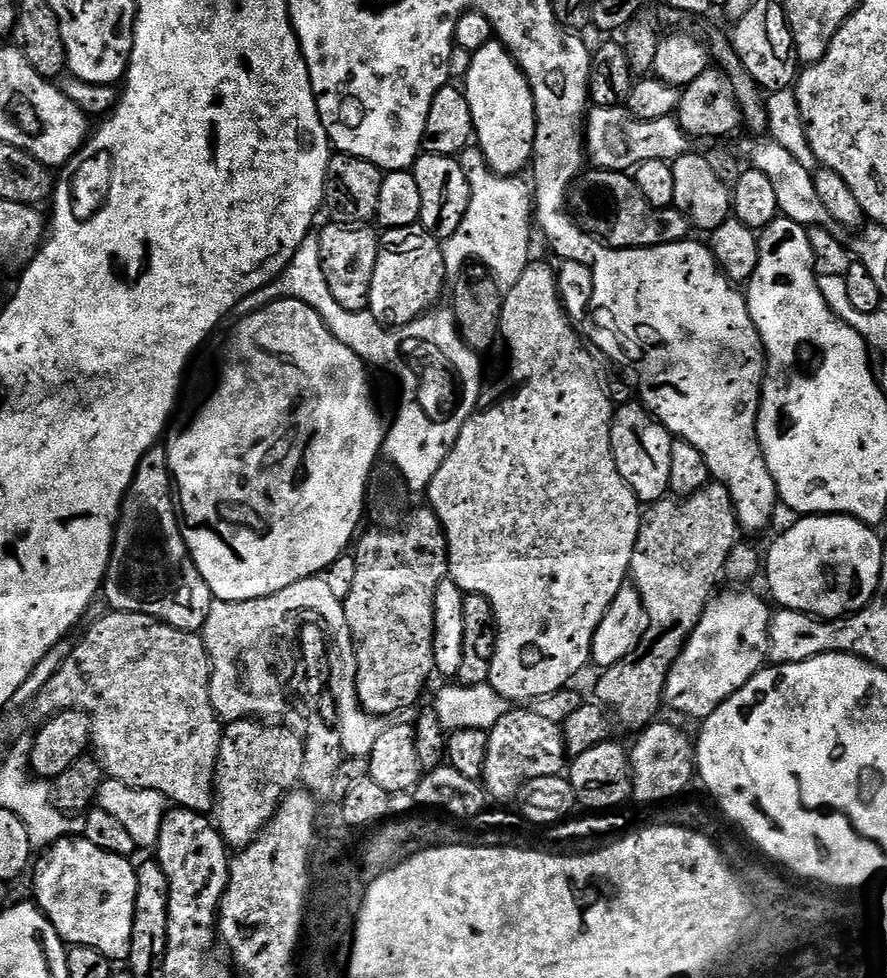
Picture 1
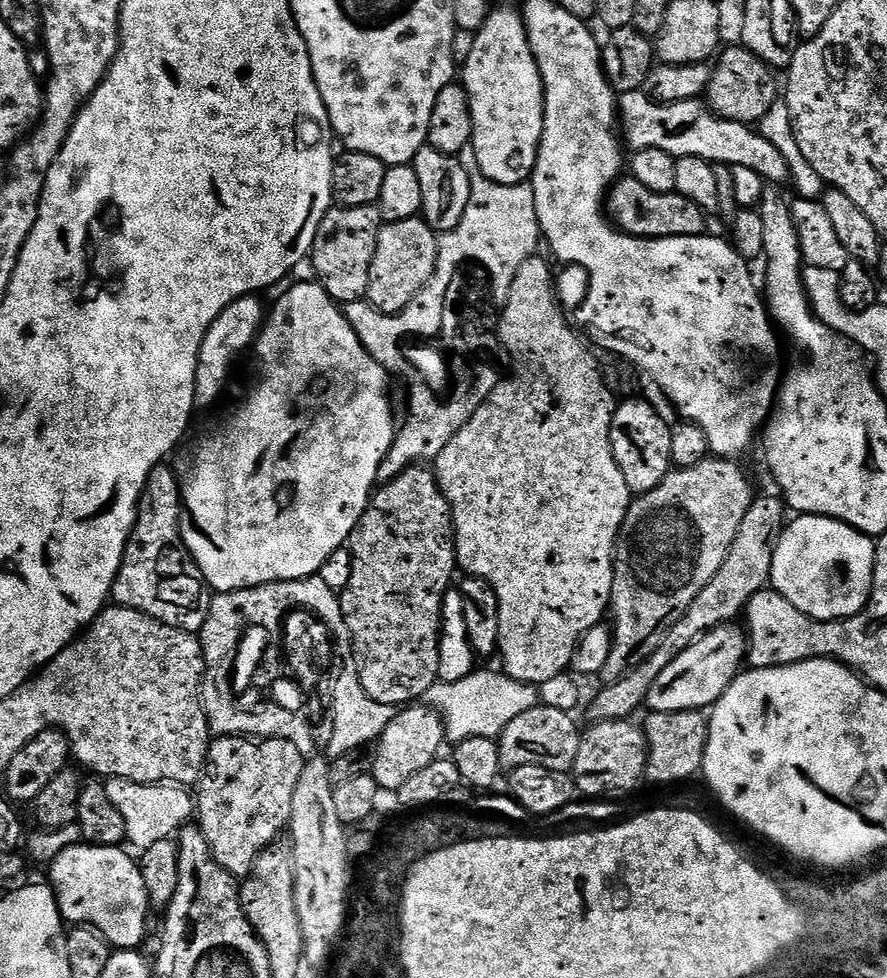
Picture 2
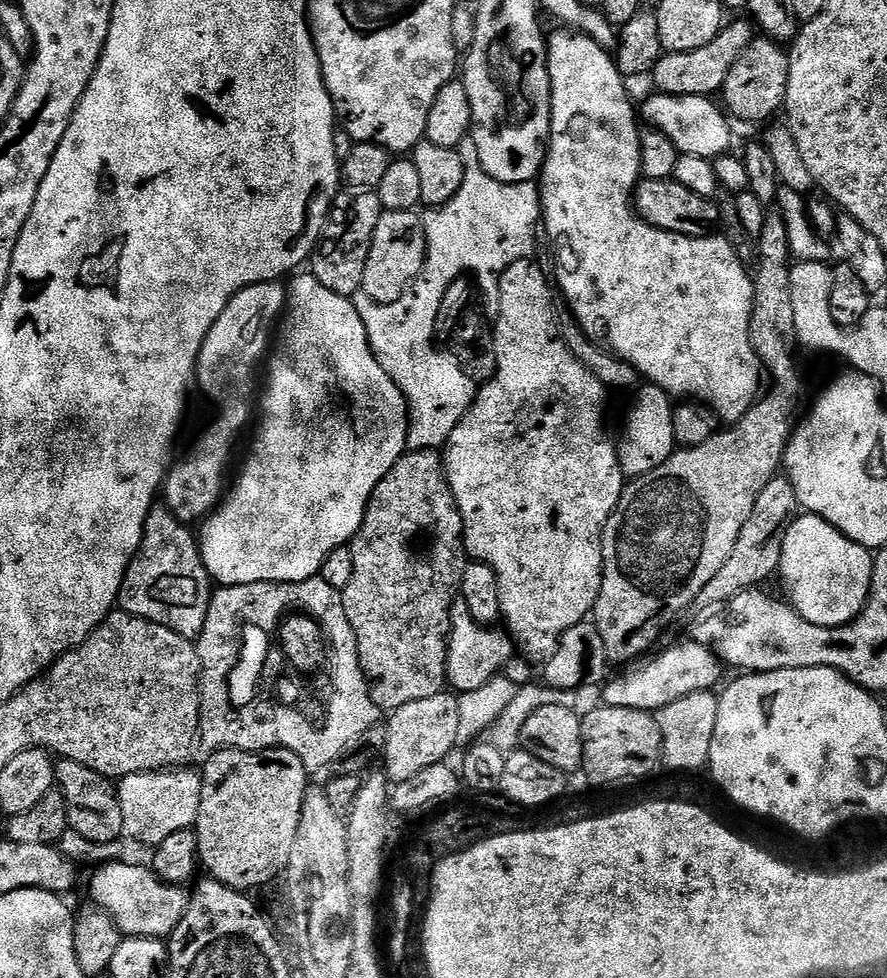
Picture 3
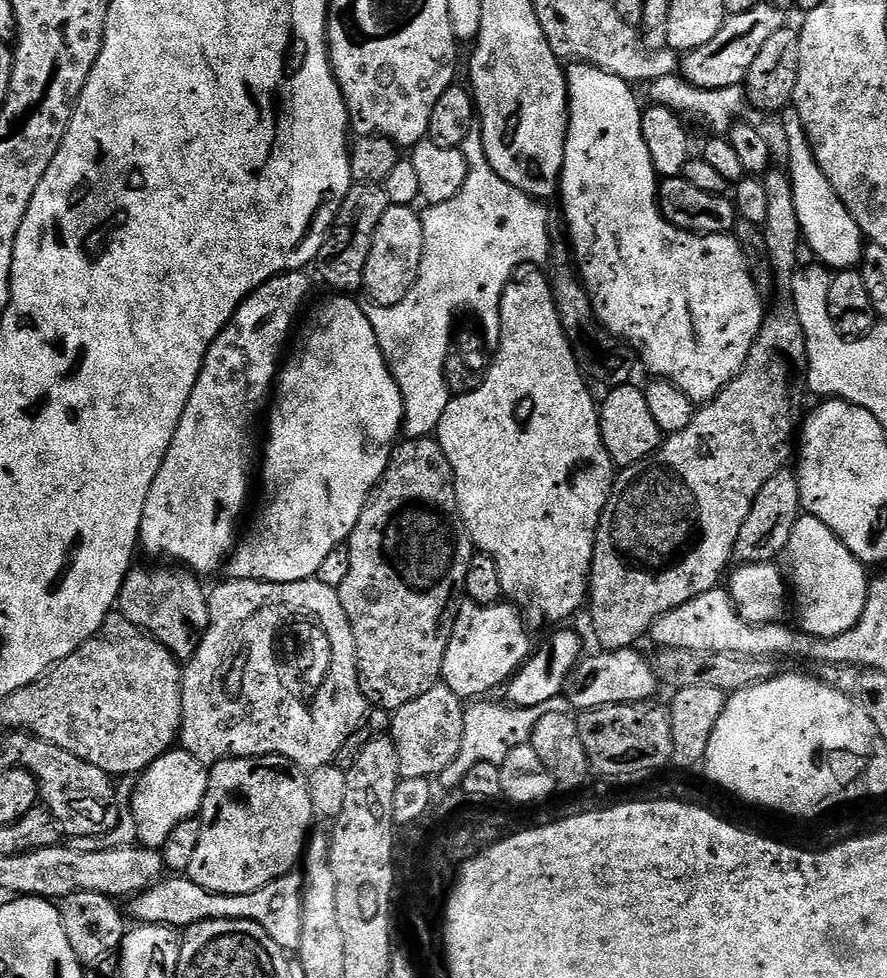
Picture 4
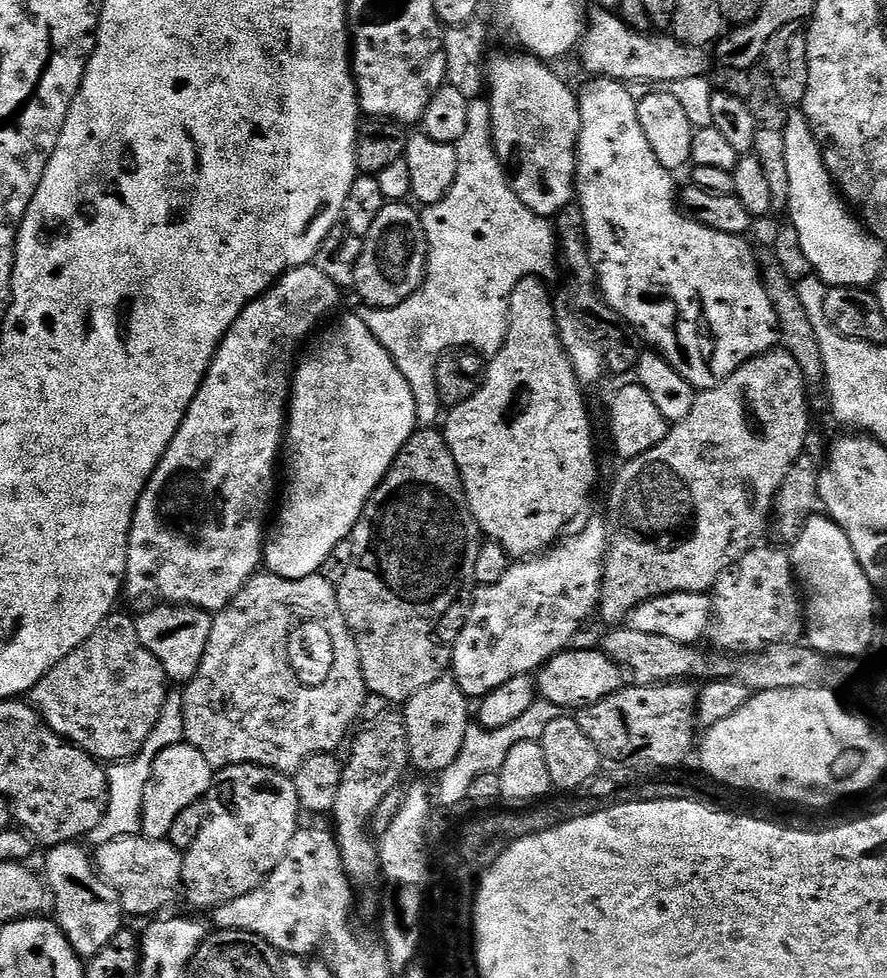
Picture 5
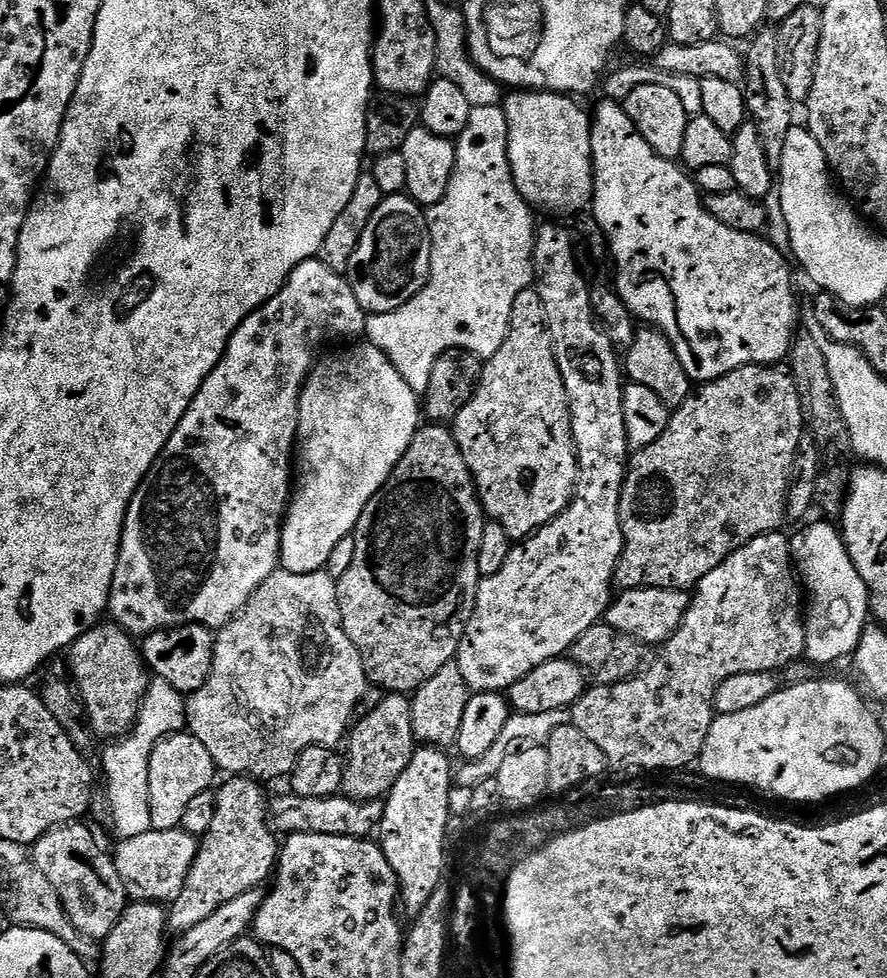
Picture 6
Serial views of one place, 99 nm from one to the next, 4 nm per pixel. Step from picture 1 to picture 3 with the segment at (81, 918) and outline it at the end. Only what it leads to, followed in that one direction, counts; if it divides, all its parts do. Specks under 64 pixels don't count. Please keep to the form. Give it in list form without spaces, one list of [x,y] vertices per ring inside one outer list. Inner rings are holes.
[[[105,862],[92,876],[91,903],[111,918],[121,934],[128,938],[147,936],[167,938],[178,926],[188,908],[189,893],[183,887],[166,884],[153,874],[151,867],[125,862]]]

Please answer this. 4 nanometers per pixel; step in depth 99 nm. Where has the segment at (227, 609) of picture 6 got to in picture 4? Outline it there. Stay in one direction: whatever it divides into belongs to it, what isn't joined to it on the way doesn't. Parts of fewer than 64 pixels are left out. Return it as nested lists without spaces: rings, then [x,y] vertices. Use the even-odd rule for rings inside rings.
[[[304,270],[283,272],[258,286],[240,303],[230,322],[208,348],[198,382],[190,394],[190,402],[186,402],[186,410],[182,410],[182,422],[178,422],[170,450],[166,450],[166,458],[150,486],[140,527],[139,547],[143,551],[145,548],[152,556],[165,556],[168,559],[165,561],[175,562],[197,577],[205,578],[219,568],[221,571],[237,543],[236,523],[244,512],[244,503],[248,500],[248,479],[252,476],[252,440],[248,431],[259,418],[264,403],[267,400],[269,403],[282,364],[280,351],[288,335],[289,340],[293,335],[292,323],[312,288],[308,274]]]

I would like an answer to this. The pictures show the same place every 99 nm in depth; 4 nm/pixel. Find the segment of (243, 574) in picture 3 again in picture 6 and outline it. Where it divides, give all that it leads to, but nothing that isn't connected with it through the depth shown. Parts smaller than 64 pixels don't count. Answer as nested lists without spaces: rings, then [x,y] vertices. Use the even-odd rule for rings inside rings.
[[[356,342],[341,348],[344,348],[341,352],[329,351],[317,363],[300,395],[294,449],[294,468],[298,475],[280,540],[280,562],[285,572],[310,574],[327,565],[334,546],[338,546],[342,538],[355,533],[362,510],[366,510],[370,498],[374,498],[390,479],[394,466],[398,466],[422,424],[422,404],[418,394],[406,386],[406,378],[394,370],[394,362],[390,362],[378,346]]]

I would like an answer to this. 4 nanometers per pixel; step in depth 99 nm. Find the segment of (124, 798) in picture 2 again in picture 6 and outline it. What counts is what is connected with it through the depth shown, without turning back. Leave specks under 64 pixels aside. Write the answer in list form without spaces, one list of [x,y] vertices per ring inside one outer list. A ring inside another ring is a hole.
[[[187,731],[177,732],[166,737],[162,742],[154,746],[154,754],[150,754],[150,822],[155,830],[174,830],[180,827],[182,814],[186,814],[186,809],[190,807],[193,798],[209,791],[213,787],[212,779],[218,776],[218,769],[210,750],[198,742]]]

